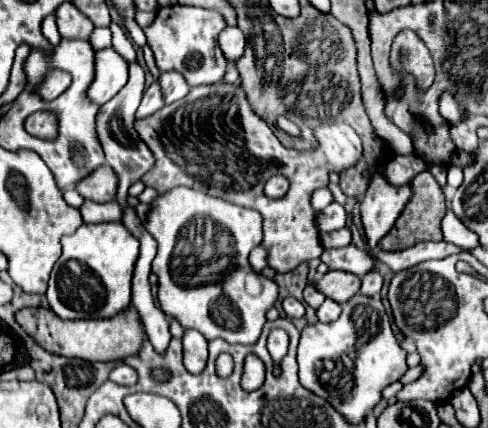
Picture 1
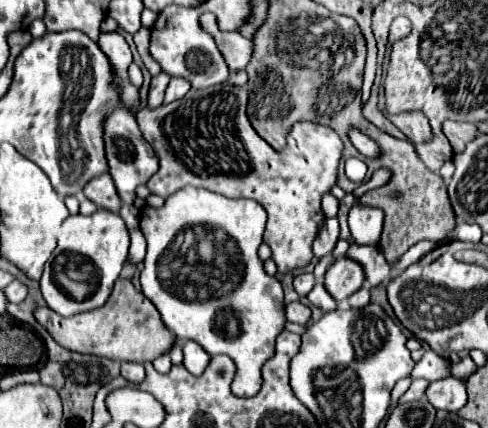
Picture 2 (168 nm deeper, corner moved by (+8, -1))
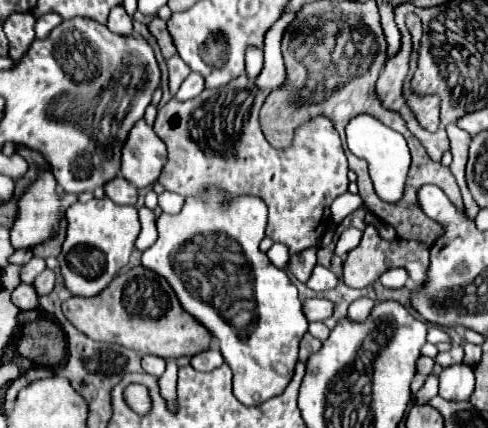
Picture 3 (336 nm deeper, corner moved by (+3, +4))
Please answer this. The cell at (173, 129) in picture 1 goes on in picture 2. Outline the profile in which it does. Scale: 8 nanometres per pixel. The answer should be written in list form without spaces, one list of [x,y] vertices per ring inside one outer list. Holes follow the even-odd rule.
[[[224,83],[208,89],[190,89],[186,97],[170,105],[160,105],[156,109],[142,107],[136,115],[140,131],[160,159],[160,169],[148,181],[148,189],[164,199],[186,185],[204,187],[232,199],[240,199],[240,197],[256,199],[267,213],[263,241],[268,247],[272,247],[272,259],[278,265],[278,273],[288,273],[308,265],[310,259],[314,257],[312,241],[318,233],[320,223],[324,221],[324,211],[320,207],[320,201],[322,195],[330,193],[330,189],[336,185],[338,163],[342,157],[342,141],[336,135],[336,131],[328,129],[326,125],[300,121],[288,133],[286,149],[278,153],[268,143],[264,143],[262,137],[258,137],[258,133],[250,125],[246,115],[246,103],[248,103],[248,89]]]

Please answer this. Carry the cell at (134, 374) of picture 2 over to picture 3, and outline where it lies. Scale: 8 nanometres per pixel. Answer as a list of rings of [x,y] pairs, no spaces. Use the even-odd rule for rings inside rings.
[[[143,356],[141,358],[141,366],[147,374],[153,374],[153,376],[161,376],[161,372],[165,372],[165,360],[163,358],[157,358],[157,356]]]

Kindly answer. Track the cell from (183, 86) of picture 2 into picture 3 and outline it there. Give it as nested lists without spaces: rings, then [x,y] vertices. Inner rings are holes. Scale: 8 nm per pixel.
[[[191,72],[191,74],[183,80],[183,84],[181,84],[181,88],[177,90],[175,98],[177,98],[177,100],[191,100],[193,96],[201,94],[203,88],[205,88],[205,86],[203,86],[203,76],[197,74],[197,72]]]

